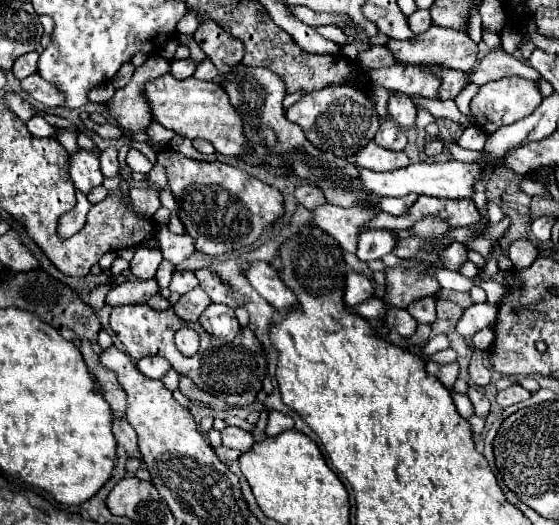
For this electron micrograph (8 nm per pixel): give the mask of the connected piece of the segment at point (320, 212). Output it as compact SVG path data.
M319 205L311 211L313 225L331 235L347 253L357 251L357 233L359 227L363 227L373 215L377 215L377 209L373 205L365 207L337 207L337 205Z

